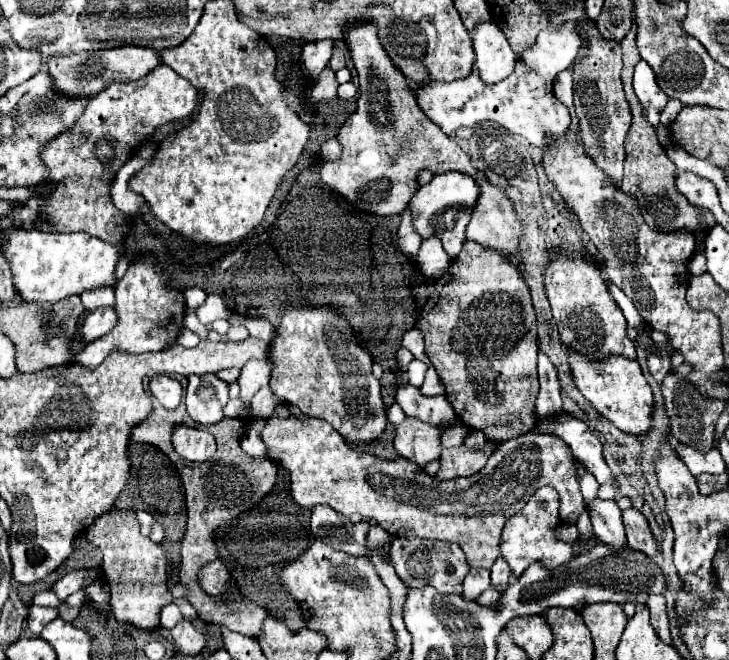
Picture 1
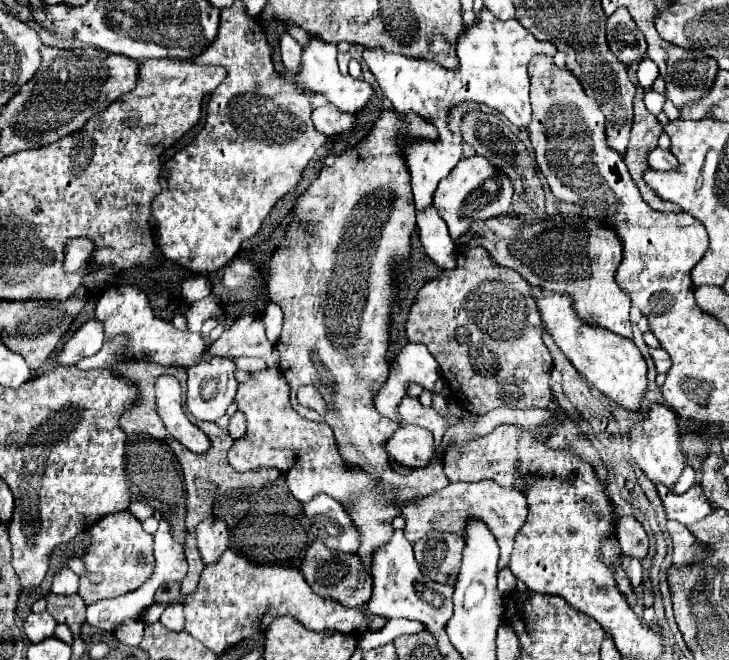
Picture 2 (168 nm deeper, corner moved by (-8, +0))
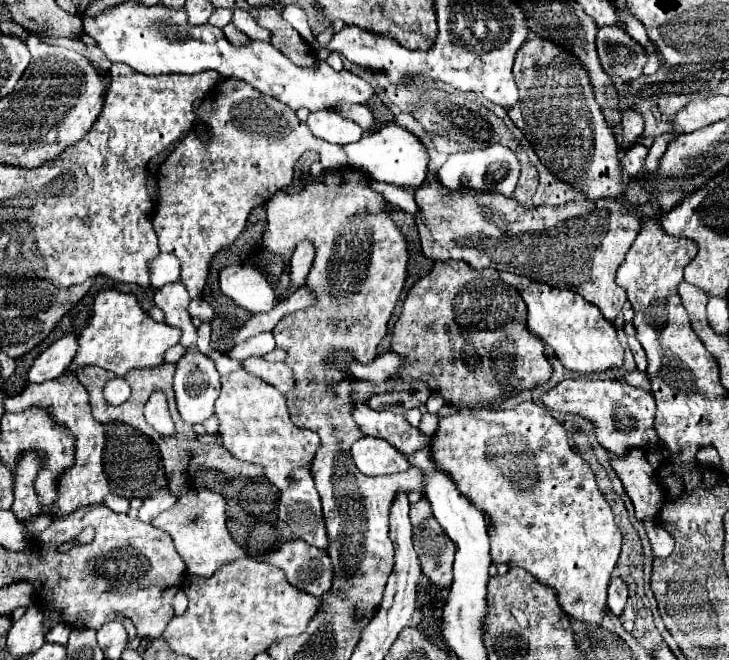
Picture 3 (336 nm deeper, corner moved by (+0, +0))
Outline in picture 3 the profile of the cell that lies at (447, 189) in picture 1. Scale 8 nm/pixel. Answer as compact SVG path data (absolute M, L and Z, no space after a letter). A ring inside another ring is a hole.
M492 144L486 150L470 150L448 156L444 166L438 170L438 178L448 190L472 188L472 190L492 190L504 196L512 196L516 182L520 178L520 160L514 156L510 148Z

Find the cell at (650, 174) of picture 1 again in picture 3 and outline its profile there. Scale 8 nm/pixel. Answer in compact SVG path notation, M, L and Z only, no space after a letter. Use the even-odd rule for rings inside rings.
M630 110L628 114L622 116L622 126L624 126L624 136L626 136L626 140L624 140L624 150L628 150L628 148L632 146L632 142L642 134L642 130L644 130L644 120L642 120L640 114L636 114L636 112Z

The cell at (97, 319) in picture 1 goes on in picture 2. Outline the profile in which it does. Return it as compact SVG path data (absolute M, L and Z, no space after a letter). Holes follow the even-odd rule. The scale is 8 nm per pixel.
M88 320L62 348L58 362L62 366L74 366L84 356L92 356L102 348L104 342L104 324L100 320Z

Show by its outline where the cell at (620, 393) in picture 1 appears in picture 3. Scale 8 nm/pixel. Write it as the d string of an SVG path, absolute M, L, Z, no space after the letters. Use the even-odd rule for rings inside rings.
M500 272L500 278L506 284L514 286L524 298L528 308L528 330L540 336L540 340L544 340L548 346L552 346L554 354L568 370L590 374L590 372L602 372L606 368L622 366L624 350L618 342L616 328L600 314L600 310L592 302L588 302L574 290L554 288L550 284L536 282L510 272Z

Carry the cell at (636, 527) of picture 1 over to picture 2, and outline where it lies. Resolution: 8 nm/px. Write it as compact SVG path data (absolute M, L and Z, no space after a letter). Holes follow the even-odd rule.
M634 516L618 518L616 538L618 538L620 548L626 556L634 556L634 558L640 558L640 560L646 558L646 554L648 554L648 534Z

